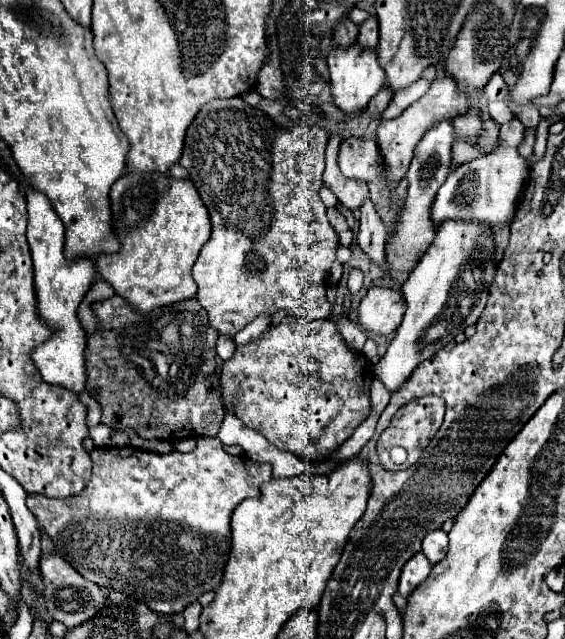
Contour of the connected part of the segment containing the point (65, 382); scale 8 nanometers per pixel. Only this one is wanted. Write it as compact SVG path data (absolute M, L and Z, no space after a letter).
M38 191L26 193L28 203L28 245L32 253L34 265L34 293L36 293L36 311L38 319L48 325L50 337L32 349L32 359L42 375L42 381L48 385L58 385L62 389L70 389L72 393L82 393L86 385L84 371L84 347L86 333L78 321L78 307L84 295L90 289L94 265L88 259L66 261L64 259L64 225L50 207L50 201L42 197Z

